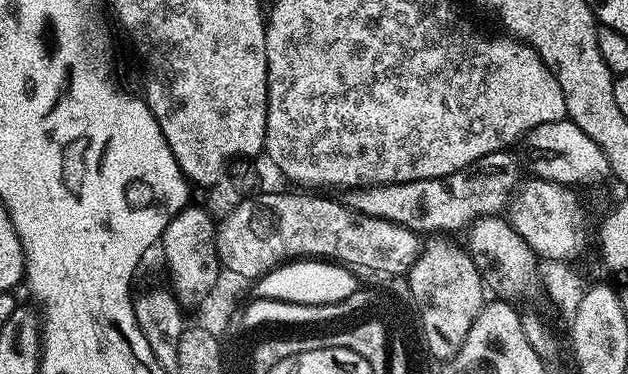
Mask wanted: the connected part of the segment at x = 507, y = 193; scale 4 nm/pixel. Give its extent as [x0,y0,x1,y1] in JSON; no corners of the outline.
[346,150,522,234]

